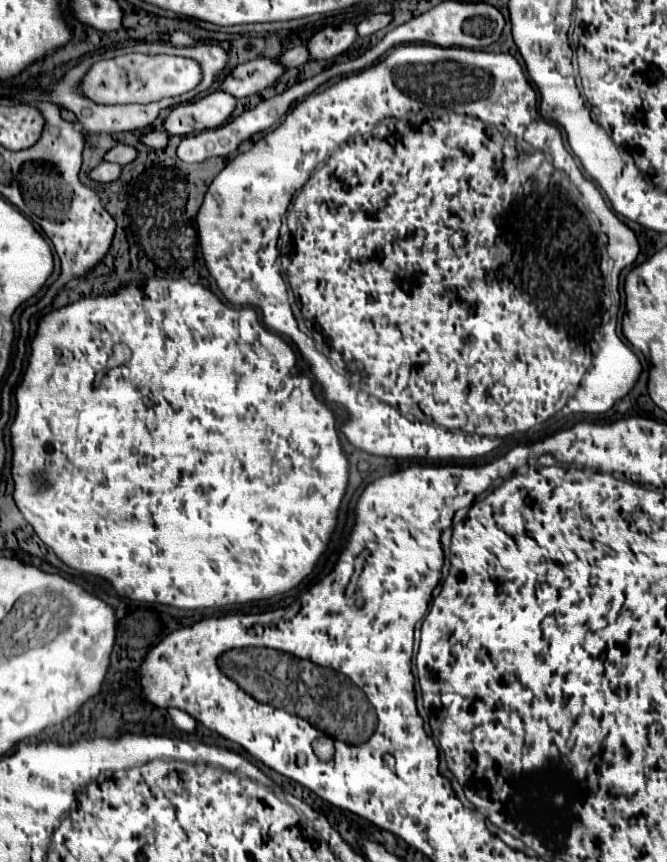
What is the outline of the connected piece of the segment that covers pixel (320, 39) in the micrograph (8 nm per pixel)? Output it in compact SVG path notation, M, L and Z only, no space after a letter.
M343 23L339 27L323 27L307 41L311 51L311 61L333 59L343 51L347 51L355 39L357 39L355 23Z

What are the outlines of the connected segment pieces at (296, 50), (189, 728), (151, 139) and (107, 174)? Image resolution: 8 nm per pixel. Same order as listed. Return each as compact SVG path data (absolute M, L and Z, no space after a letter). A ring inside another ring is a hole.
M299 45L299 47L293 47L289 51L285 51L281 57L279 57L287 67L299 67L303 63L309 61L309 53L307 53L307 45Z
M169 709L169 715L171 715L171 719L173 719L173 725L177 727L177 729L181 729L181 731L185 731L185 733L193 733L195 731L195 719L189 715L189 713L185 713L185 711L179 711L179 709Z
M151 131L151 133L143 135L141 141L153 149L163 149L169 143L169 133L167 131Z
M101 163L97 169L91 171L91 177L101 181L101 183L111 183L111 181L117 181L121 177L121 165L115 165L115 163Z

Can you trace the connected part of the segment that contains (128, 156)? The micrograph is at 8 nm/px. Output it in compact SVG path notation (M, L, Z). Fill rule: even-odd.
M119 143L119 145L115 145L115 147L105 155L105 161L115 161L115 163L121 163L121 165L127 165L127 163L135 161L137 155L139 155L137 147Z

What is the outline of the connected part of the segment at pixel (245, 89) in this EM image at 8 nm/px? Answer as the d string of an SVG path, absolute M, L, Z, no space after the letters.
M257 57L255 61L237 65L227 75L221 89L235 95L237 99L243 99L247 95L253 95L253 93L259 93L259 91L271 87L285 71L287 71L287 67L283 63L279 63L279 59Z

